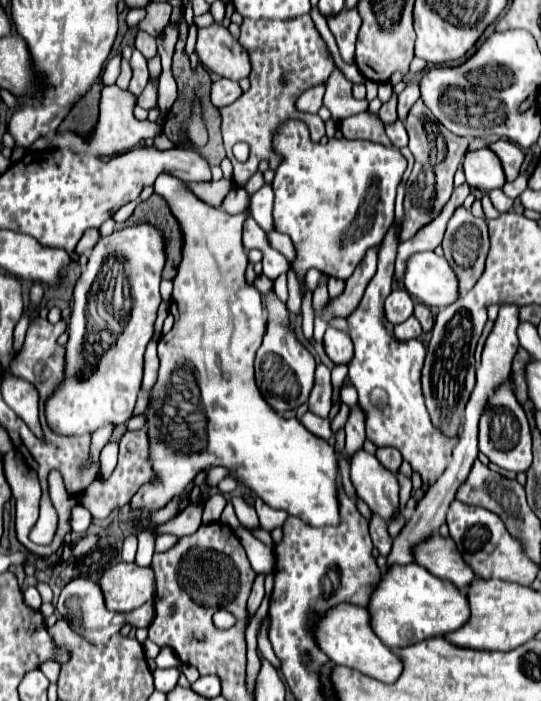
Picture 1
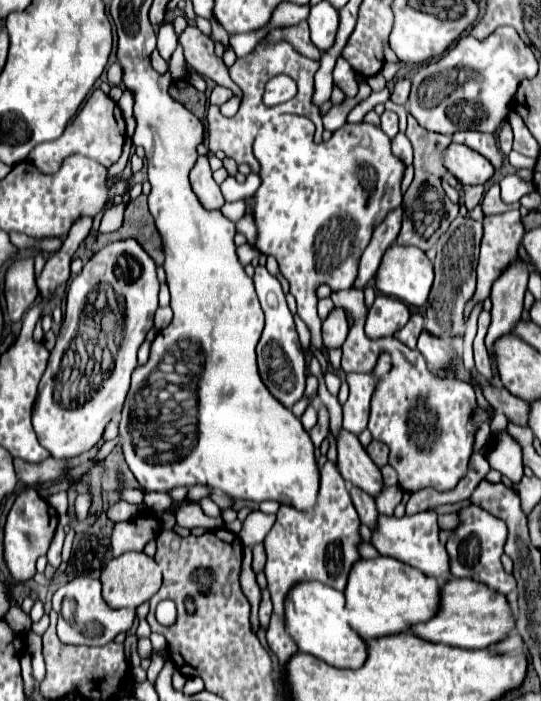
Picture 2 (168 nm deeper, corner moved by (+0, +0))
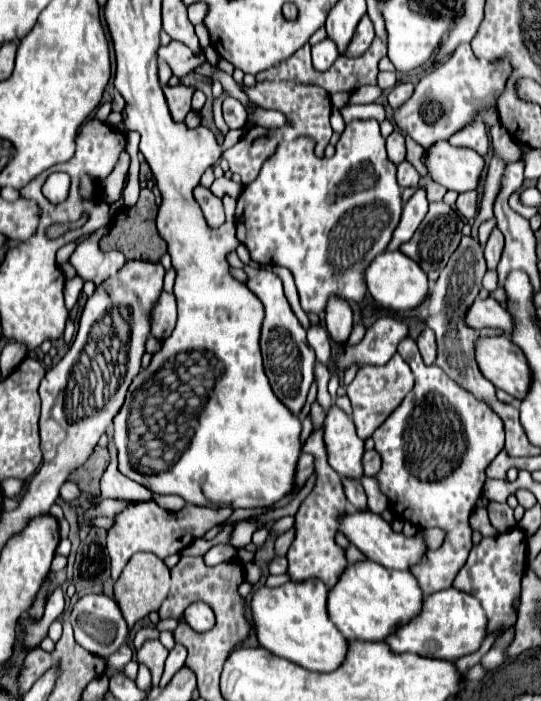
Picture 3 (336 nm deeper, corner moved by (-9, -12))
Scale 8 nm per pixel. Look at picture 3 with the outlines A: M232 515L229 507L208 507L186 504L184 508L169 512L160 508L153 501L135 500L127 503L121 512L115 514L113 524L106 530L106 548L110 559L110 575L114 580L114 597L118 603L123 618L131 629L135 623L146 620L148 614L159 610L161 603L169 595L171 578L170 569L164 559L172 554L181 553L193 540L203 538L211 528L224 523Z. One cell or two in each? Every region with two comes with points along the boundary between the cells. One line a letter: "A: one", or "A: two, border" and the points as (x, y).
A: two, border (163, 559), (150, 550), (138, 551), (127, 562), (115, 581)

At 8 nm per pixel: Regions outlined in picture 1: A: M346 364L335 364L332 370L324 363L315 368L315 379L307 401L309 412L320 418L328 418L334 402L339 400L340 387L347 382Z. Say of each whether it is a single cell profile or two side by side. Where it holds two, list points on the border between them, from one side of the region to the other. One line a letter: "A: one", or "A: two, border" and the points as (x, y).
A: two, border (331, 370), (330, 382), (332, 386), (332, 399), (334, 401)

